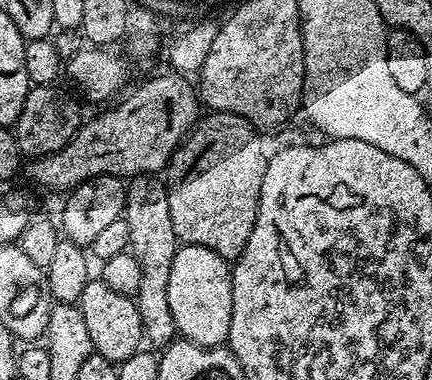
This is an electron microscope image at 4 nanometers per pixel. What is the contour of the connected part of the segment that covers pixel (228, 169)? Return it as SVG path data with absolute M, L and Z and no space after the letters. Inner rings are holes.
M226 110L206 115L186 134L184 142L177 147L167 167L171 225L175 227L178 243L211 248L211 252L226 260L236 260L243 248L247 248L247 240L251 240L251 228L255 228L259 196L263 188L263 172L267 172L269 158L265 154L265 142L261 139L264 137L252 122Z

